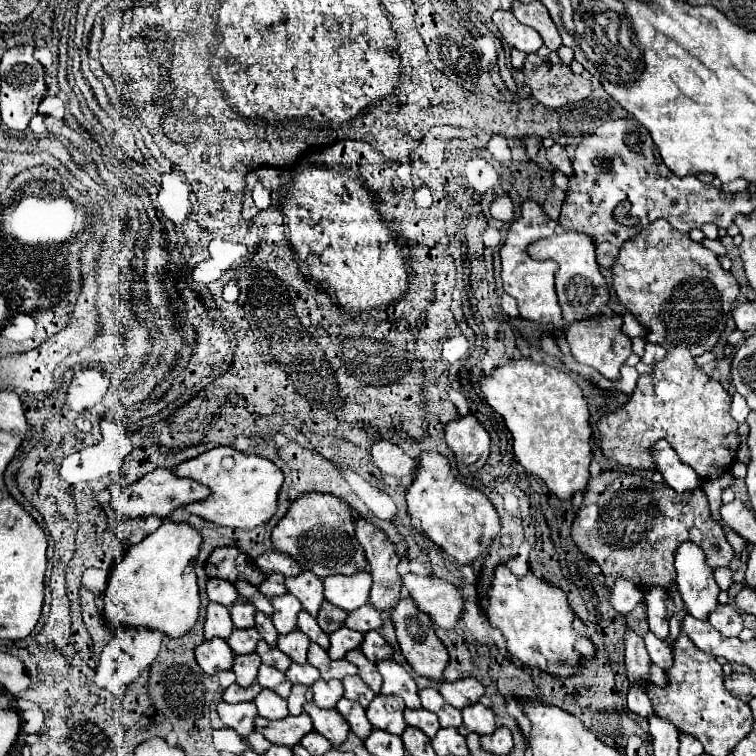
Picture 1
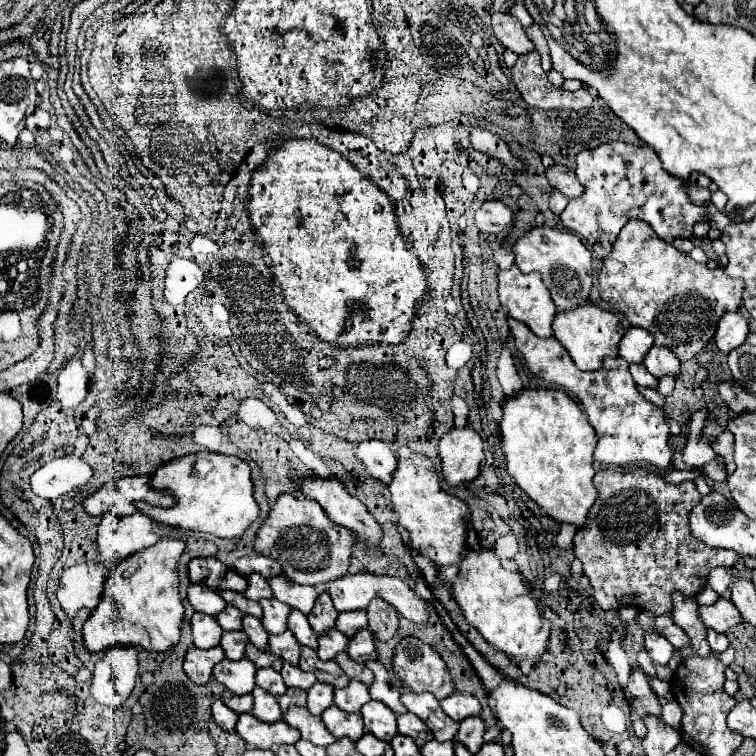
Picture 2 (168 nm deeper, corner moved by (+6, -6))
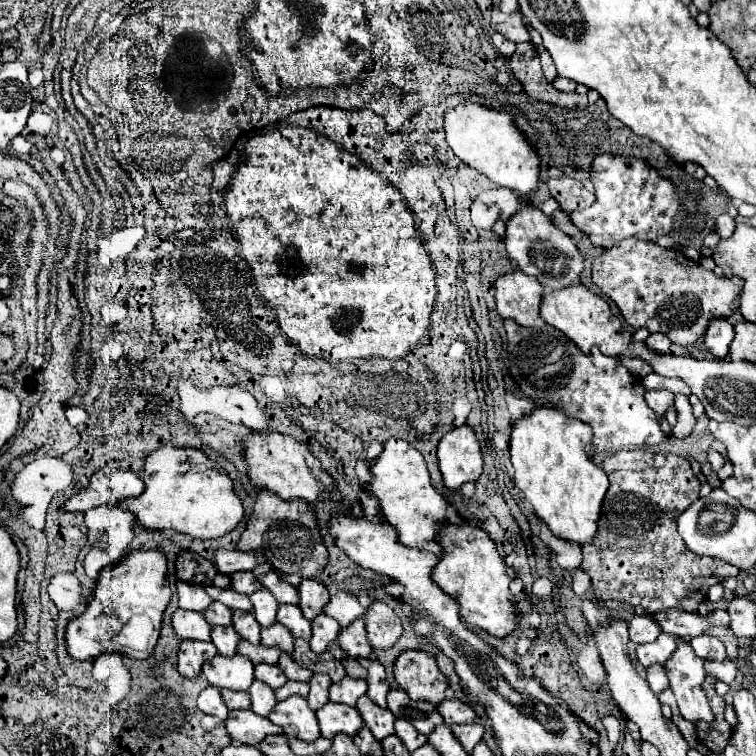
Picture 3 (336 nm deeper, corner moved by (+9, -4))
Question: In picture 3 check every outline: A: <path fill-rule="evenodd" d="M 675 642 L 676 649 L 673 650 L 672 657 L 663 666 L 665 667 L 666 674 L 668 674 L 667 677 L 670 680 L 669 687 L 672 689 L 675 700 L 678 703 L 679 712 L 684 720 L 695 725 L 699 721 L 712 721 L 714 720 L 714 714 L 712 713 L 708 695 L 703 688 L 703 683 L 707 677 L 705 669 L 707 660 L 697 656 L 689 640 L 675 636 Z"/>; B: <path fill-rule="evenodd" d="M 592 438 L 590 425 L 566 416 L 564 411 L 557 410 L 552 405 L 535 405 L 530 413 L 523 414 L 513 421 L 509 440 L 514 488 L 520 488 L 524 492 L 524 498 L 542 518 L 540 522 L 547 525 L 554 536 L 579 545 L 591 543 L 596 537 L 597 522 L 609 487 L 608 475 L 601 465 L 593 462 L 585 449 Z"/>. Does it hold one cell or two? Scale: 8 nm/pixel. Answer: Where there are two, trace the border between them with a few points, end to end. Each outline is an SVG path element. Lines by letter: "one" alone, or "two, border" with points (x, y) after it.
A: one
B: one

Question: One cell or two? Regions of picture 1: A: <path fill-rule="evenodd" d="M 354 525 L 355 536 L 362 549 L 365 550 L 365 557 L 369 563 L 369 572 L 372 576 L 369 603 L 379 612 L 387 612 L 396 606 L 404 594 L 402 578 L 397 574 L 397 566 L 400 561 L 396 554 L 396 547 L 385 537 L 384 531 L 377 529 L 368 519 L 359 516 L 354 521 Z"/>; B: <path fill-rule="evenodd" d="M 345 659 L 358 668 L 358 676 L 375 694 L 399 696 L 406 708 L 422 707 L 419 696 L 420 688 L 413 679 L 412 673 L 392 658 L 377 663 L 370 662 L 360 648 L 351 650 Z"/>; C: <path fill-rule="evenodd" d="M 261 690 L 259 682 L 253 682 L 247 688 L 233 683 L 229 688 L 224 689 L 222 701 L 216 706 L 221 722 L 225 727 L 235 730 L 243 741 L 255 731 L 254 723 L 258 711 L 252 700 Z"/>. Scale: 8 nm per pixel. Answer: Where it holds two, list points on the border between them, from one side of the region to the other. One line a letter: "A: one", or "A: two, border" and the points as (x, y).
A: one
B: two, border (376, 663), (377, 671), (382, 677), (381, 692)
C: two, border (222, 701), (224, 700), (229, 703), (251, 702)

